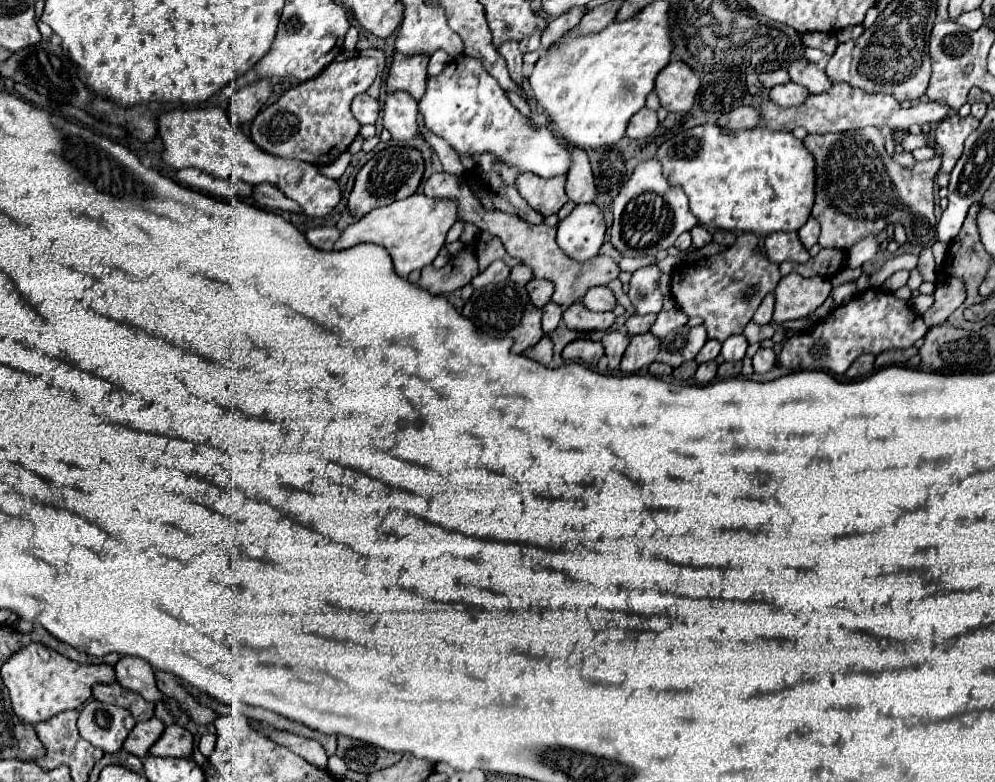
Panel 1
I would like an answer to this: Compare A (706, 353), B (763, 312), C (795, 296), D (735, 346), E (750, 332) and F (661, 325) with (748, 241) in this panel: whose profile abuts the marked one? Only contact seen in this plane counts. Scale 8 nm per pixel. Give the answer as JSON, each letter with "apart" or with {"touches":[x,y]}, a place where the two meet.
{"A":{"touches":[715,339]},"B":{"touches":[759,304]},"C":{"touches":[777,284]},"D":{"touches":[731,335]},"E":{"touches":[745,325]},"F":{"touches":[682,311]}}

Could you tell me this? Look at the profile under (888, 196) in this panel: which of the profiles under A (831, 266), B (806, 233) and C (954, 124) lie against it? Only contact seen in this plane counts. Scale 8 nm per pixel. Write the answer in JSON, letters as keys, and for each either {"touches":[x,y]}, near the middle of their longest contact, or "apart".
{"A":{"touches":[833,248]},"B":{"touches":[819,227]},"C":{"touches":[938,171]}}

